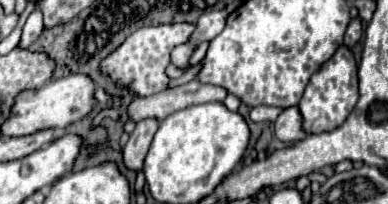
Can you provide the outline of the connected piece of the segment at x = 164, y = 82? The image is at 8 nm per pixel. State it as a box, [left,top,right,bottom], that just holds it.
[100,21,196,97]

